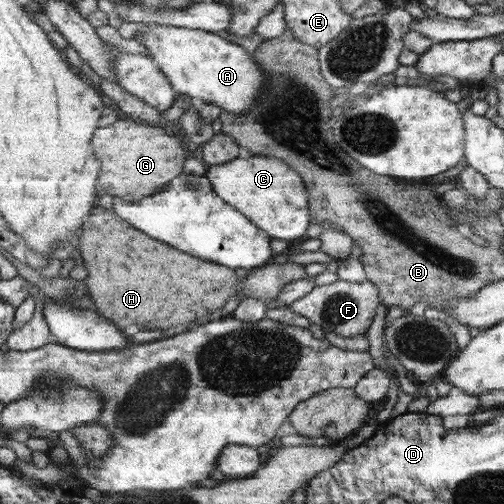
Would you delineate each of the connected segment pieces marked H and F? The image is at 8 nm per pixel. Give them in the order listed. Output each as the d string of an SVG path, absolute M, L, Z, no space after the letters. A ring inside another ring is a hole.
M95 207L93 214L88 216L83 224L81 236L76 244L80 247L85 268L89 270L89 280L85 280L85 283L89 284L89 292L95 300L97 312L113 320L121 328L125 328L127 324L137 324L141 330L159 330L203 320L207 322L207 318L211 318L213 312L223 308L229 302L229 298L235 296L242 283L242 278L237 276L235 269L219 266L215 262L205 262L143 234L141 230L125 222L112 207ZM135 260L143 260L145 270L135 270L135 266L131 266L135 264Z
M340 279L329 285L317 286L305 298L290 304L297 314L303 314L313 324L318 324L324 332L337 332L345 338L355 338L355 336L366 334L365 332L375 320L379 306L381 306L381 298L379 298L379 288L376 284L369 280L353 283Z

